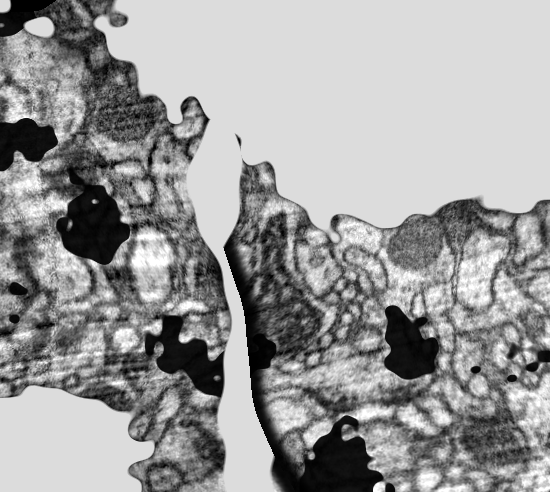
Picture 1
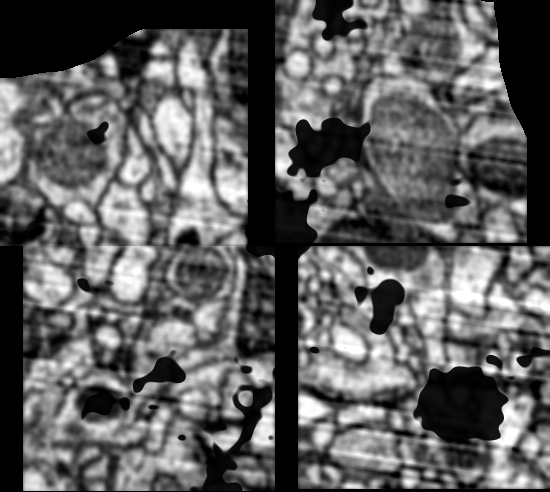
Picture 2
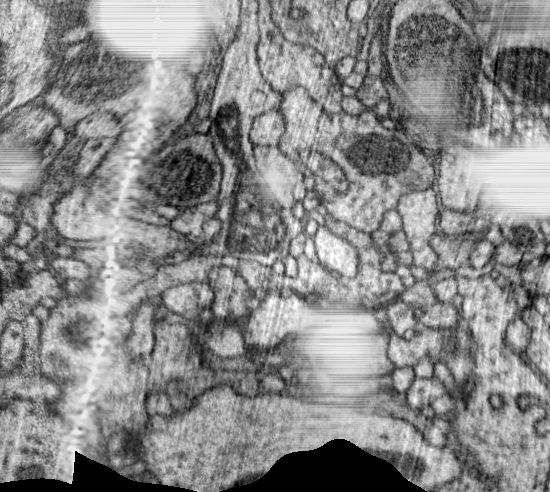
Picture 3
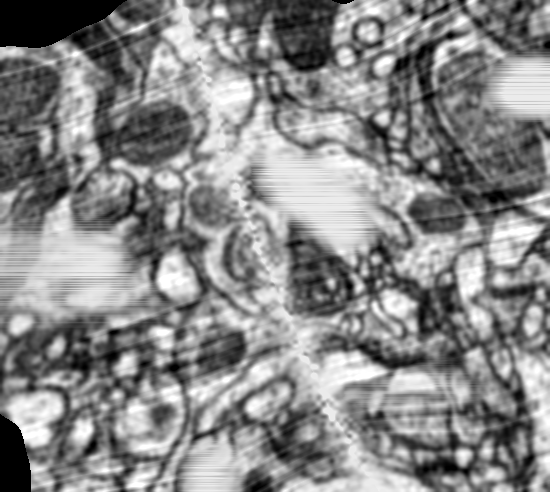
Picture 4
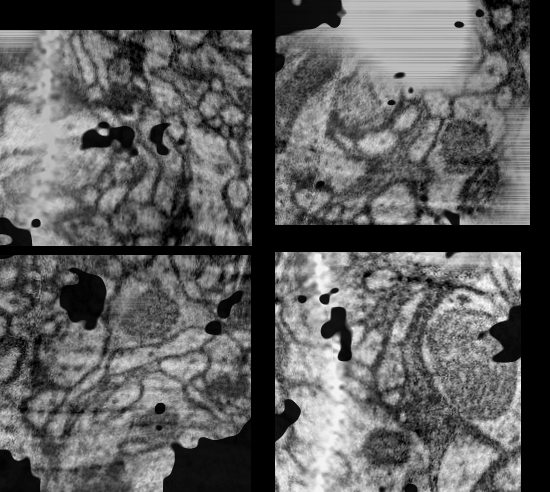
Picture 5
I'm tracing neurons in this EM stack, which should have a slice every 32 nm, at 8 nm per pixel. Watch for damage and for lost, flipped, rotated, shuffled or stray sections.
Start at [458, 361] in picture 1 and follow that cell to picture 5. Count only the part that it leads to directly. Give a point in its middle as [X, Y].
[190, 89]

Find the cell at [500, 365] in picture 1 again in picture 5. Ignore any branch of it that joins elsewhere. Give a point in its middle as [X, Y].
[209, 108]

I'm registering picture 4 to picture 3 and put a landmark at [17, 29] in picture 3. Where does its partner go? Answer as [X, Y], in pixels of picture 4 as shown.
[74, 106]

